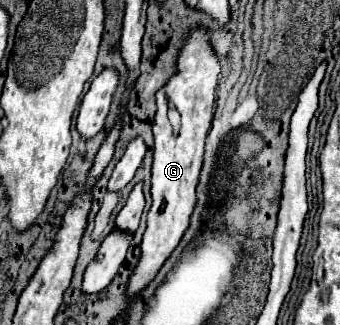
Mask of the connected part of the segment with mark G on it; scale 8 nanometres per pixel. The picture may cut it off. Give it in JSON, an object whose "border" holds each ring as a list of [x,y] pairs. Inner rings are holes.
{"border":[[[195,30],[195,34],[189,36],[189,40],[183,44],[183,50],[179,52],[177,62],[179,62],[179,74],[175,74],[169,80],[169,84],[157,92],[157,114],[153,122],[155,148],[153,148],[153,170],[151,170],[153,206],[147,214],[147,230],[141,242],[141,258],[133,274],[129,276],[125,288],[129,298],[137,298],[157,276],[165,260],[171,256],[171,252],[177,248],[183,234],[187,232],[191,214],[197,204],[197,184],[203,168],[205,142],[213,120],[215,86],[219,82],[221,66],[211,46],[207,44],[207,34],[203,30]],[[171,104],[181,114],[181,134],[177,138],[173,138],[167,118],[167,108]]]}

